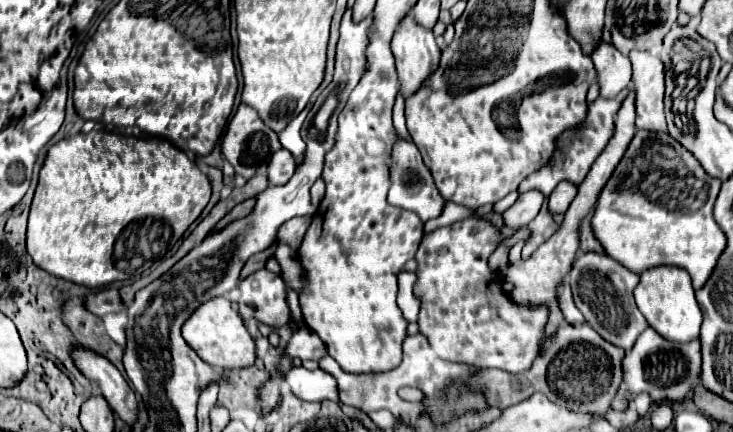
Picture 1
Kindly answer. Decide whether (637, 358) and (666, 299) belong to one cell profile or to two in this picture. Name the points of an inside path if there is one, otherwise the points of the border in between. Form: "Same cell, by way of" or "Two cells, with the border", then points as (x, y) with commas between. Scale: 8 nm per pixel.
Two cells, with the border (649, 326), (653, 327), (662, 337), (665, 337), (665, 340), (675, 341), (676, 343), (687, 343), (688, 341), (693, 341), (699, 338)

